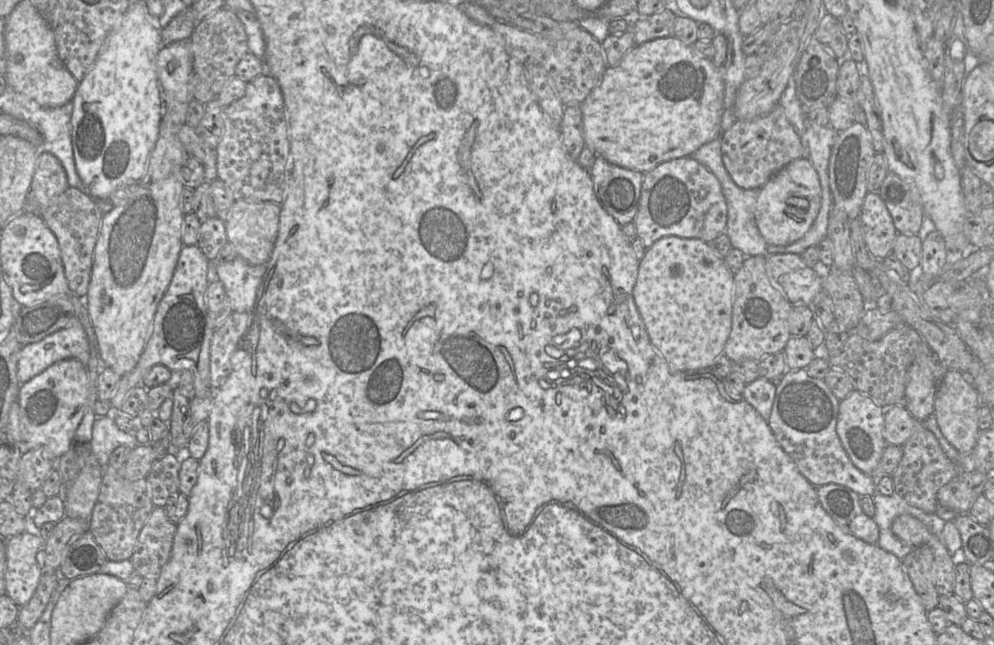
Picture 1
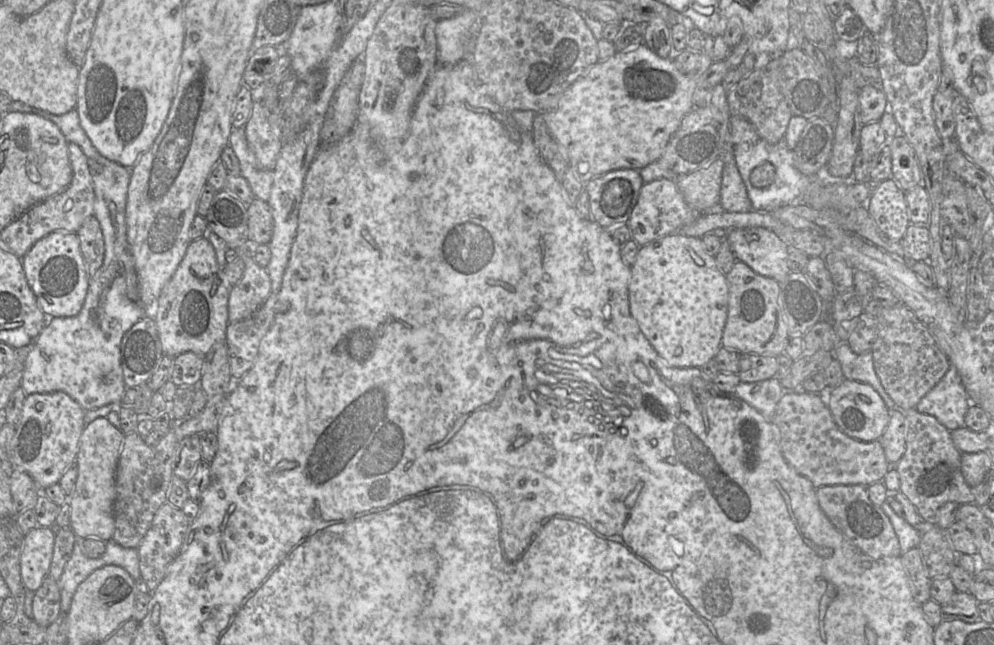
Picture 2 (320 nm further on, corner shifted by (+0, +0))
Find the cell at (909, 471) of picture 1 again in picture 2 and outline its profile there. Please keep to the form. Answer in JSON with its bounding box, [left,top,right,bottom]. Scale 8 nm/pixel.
[895,408,974,526]

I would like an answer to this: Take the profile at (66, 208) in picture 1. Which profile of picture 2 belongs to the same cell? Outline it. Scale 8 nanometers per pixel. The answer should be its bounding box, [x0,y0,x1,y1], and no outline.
[77,215,104,277]

